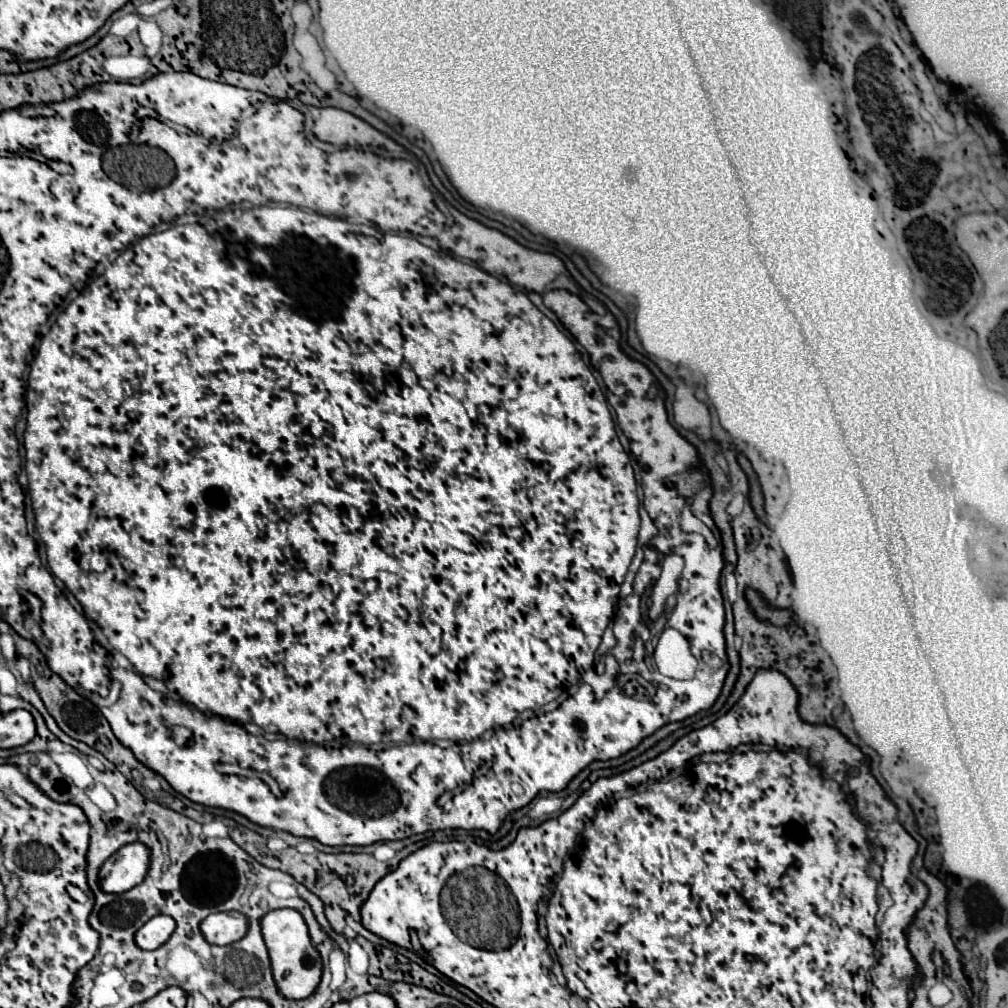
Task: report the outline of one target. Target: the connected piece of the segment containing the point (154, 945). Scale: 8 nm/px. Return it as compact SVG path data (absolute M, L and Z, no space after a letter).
M159 914L159 916L151 918L147 924L143 924L137 930L135 942L143 950L157 950L161 944L165 944L165 940L169 940L175 926L177 924L175 924L175 920L171 916Z

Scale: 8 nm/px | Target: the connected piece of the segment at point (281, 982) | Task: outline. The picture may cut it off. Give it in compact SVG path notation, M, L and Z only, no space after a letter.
M283 908L283 910L271 910L261 918L261 928L263 928L263 938L271 956L271 966L273 966L273 978L277 982L279 992L285 998L309 998L315 988L321 982L323 974L323 960L317 948L311 942L309 928L301 916L301 912L293 908Z

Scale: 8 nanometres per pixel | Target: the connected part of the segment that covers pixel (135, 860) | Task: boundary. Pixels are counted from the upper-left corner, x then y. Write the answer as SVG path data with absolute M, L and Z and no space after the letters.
M133 842L127 844L123 848L119 848L101 868L99 876L101 876L101 888L105 892L111 894L121 894L127 892L129 888L135 888L137 884L141 884L141 880L145 880L145 872L149 872L149 848L145 848L145 844L141 842Z

